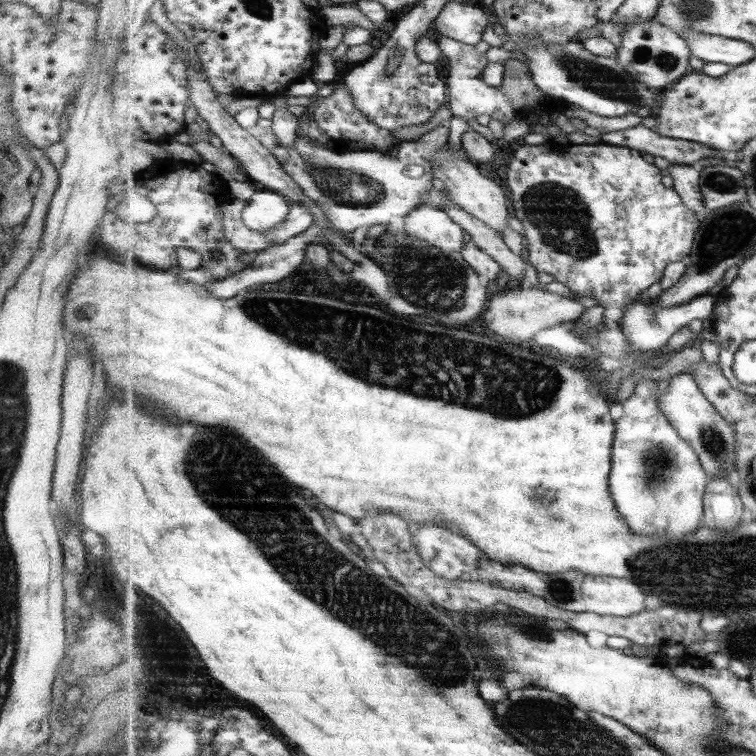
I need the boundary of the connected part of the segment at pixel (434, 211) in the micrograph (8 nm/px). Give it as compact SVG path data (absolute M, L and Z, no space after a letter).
M438 203L422 204L418 210L406 216L405 224L412 238L430 242L446 252L463 252L467 244L465 228Z

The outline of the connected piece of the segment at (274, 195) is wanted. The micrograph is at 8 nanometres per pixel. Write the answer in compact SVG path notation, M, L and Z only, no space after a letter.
M258 188L248 200L243 212L244 222L251 230L268 233L290 216L292 202L288 197L271 190Z

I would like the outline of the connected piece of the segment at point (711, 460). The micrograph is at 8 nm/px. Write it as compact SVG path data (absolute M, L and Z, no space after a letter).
M680 373L670 377L670 388L662 392L660 407L669 416L670 422L677 428L682 438L690 442L697 454L701 456L701 462L709 471L712 479L729 477L738 471L739 439L737 431L704 394L692 373Z

